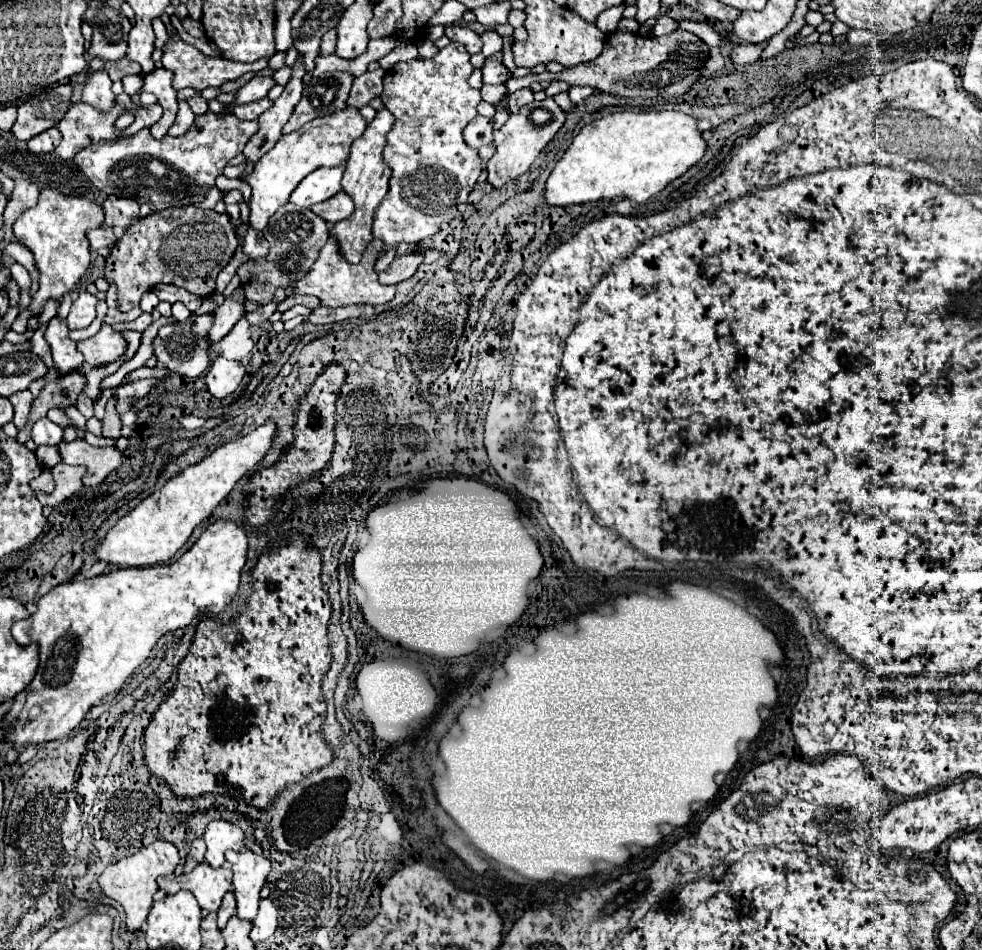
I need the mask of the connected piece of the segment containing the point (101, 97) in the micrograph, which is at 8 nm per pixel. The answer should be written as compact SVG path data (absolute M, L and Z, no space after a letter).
M96 70L86 78L82 100L86 100L86 104L90 104L94 108L106 110L114 104L114 94L112 94L110 86L112 86L112 80L110 80L108 72Z

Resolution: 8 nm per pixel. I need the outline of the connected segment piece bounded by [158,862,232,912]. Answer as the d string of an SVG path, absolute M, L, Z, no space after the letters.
M204 862L204 864L198 864L190 874L158 878L158 886L166 894L190 890L196 896L202 910L218 912L224 894L232 886L232 872L230 872L230 866L226 866L226 864L218 870L214 870Z

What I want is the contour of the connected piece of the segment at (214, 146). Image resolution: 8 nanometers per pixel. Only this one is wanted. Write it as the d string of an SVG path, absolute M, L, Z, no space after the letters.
M206 112L196 118L194 128L184 136L154 140L150 130L144 128L134 136L118 140L118 144L92 144L78 152L74 162L88 176L88 180L104 194L118 198L134 198L138 204L148 202L152 212L170 206L190 206L204 200L206 190L216 186L216 178L224 166L244 150L250 136L258 130L258 120L246 122L232 112L214 114Z

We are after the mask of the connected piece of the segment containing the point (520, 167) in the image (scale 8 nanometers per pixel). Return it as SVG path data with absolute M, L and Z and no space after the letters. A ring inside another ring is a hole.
M546 98L546 100L542 100L542 102L532 102L530 106L522 108L522 112L512 114L512 116L508 118L508 122L502 126L504 130L512 128L512 132L506 132L506 134L508 134L506 140L496 148L494 156L488 160L488 182L490 182L494 188L502 188L504 184L508 184L508 182L512 182L514 178L522 176L522 174L530 168L530 164L536 160L536 156L544 150L544 146L556 136L556 132L558 132L558 130L562 128L562 124L564 124L564 120L566 120L564 110L562 110L552 98ZM534 108L544 108L544 110L548 110L548 112L552 114L552 120L546 122L546 124L534 124L534 122L532 122L532 110L534 110Z

